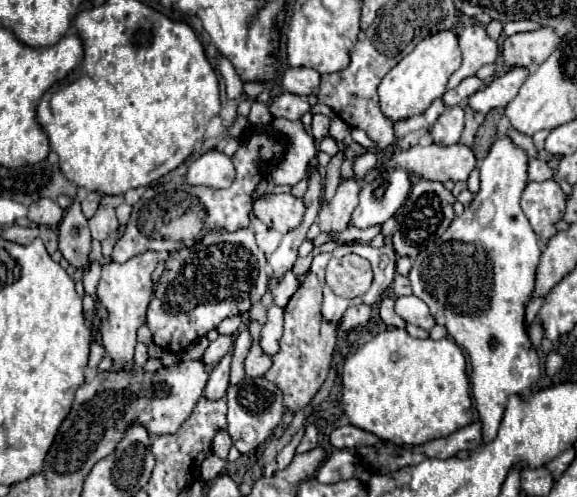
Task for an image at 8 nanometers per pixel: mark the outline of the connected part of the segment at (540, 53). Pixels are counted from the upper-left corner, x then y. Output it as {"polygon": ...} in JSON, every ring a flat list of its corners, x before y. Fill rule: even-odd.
{"polygon":[[542,27,530,33,516,33,502,41,502,57,510,67,540,65,558,45,560,37,554,29]]}

